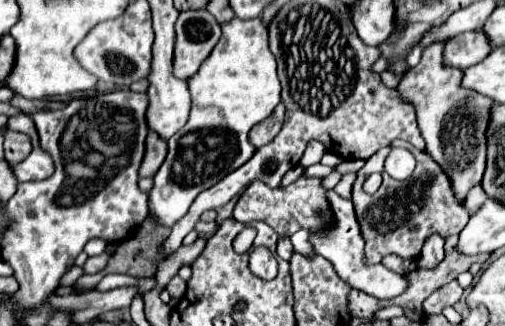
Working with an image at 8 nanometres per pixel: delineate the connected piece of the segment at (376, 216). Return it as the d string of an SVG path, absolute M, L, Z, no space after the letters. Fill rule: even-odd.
M395 141L393 147L405 147L417 159L417 167L411 175L411 179L395 181L383 171L383 161L389 155L389 147L383 147L367 159L365 167L357 173L357 181L353 185L353 205L355 205L359 225L361 225L361 233L365 237L367 261L371 265L381 263L381 259L385 255L417 259L421 255L421 247L425 243L425 237L429 237L429 233L437 233L441 237L459 235L461 227L465 227L469 221L469 211L467 211L465 203L457 201L457 197L453 197L453 187L449 185L449 177L445 177L445 171L429 157L429 153L417 151L413 145L409 145L405 141ZM375 171L381 171L383 183L381 183L379 191L375 191L373 195L367 195L363 191L363 181L367 175L371 175ZM413 225L417 225L419 229L413 231L411 229Z

